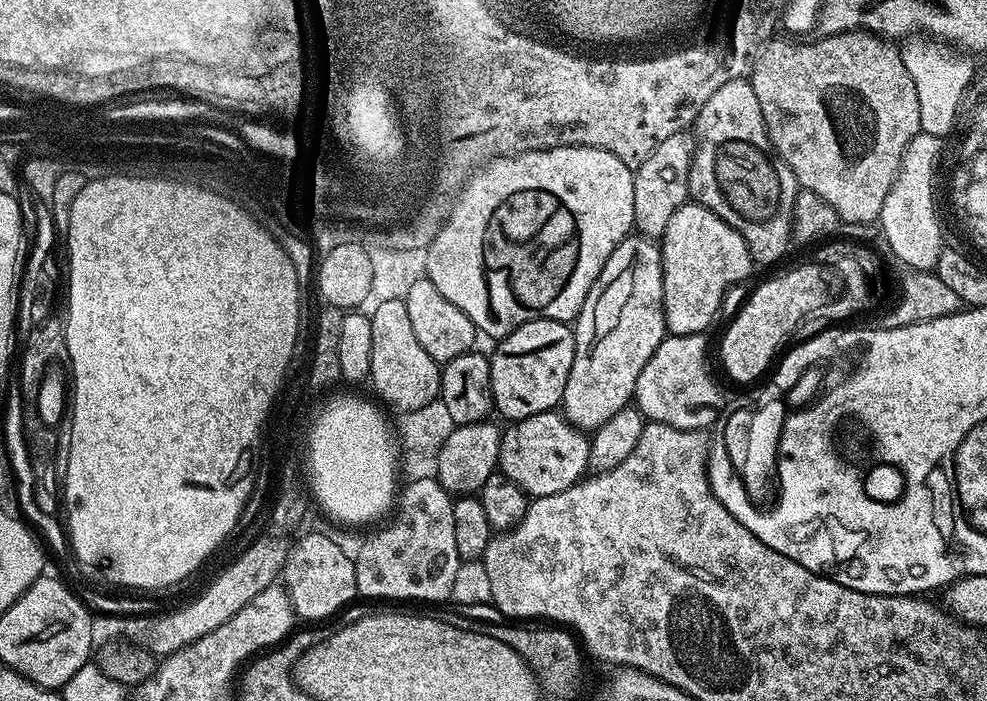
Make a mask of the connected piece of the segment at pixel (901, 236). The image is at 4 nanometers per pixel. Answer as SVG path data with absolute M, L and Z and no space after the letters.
M918 133L911 140L900 164L895 184L886 196L880 211L879 227L882 226L893 254L913 271L931 271L944 249L941 230L935 212L933 192L936 185L938 163L941 161L943 139L936 135Z

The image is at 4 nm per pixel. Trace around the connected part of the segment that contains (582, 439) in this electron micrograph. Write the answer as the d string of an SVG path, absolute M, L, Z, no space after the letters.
M559 411L534 414L530 418L509 423L507 427L500 438L498 468L529 497L558 494L585 479L590 468L589 437Z

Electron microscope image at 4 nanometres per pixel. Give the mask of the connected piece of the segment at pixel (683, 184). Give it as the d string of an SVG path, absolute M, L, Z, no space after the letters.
M672 130L669 136L659 141L642 166L635 169L634 182L634 228L641 236L649 238L663 237L666 226L670 226L670 218L674 218L674 210L689 203L688 175L692 170L692 157L696 153L697 141L688 130Z

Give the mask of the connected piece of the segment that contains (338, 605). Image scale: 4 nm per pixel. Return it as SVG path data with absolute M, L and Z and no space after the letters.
M306 534L299 537L296 545L287 549L282 569L282 587L288 593L292 603L292 611L297 617L300 616L306 622L324 622L327 616L334 617L341 610L347 608L357 599L356 591L356 561L346 558L345 552L341 551L337 543L330 542L329 538L320 534Z

